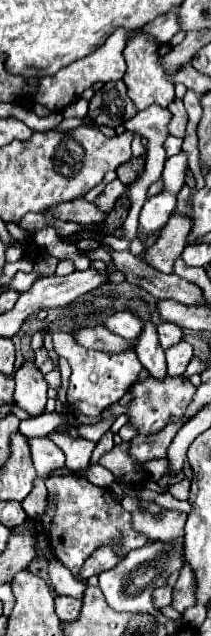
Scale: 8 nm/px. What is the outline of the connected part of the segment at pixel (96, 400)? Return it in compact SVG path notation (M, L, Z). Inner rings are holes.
M66 332L52 334L54 350L58 356L64 356L72 368L70 384L68 384L68 406L78 410L86 416L100 416L104 408L118 402L128 388L138 380L138 374L142 372L142 364L138 362L138 356L134 350L124 350L122 354L106 354L98 350L88 350Z

